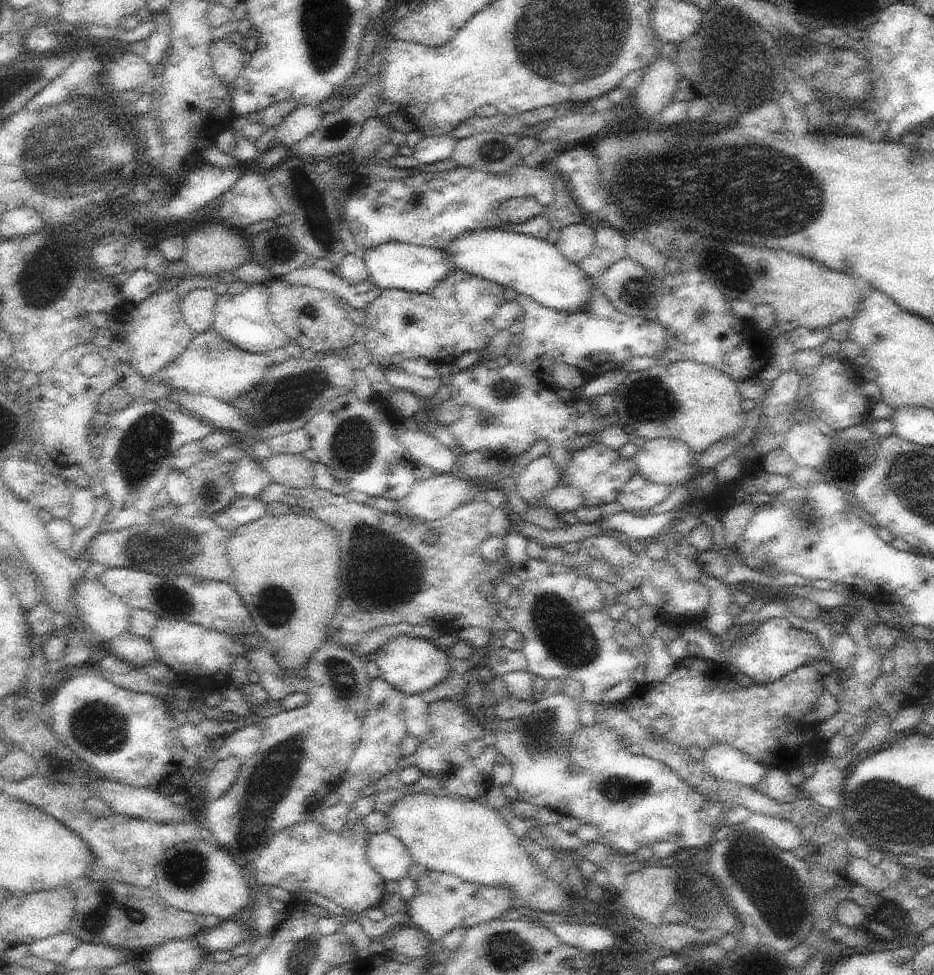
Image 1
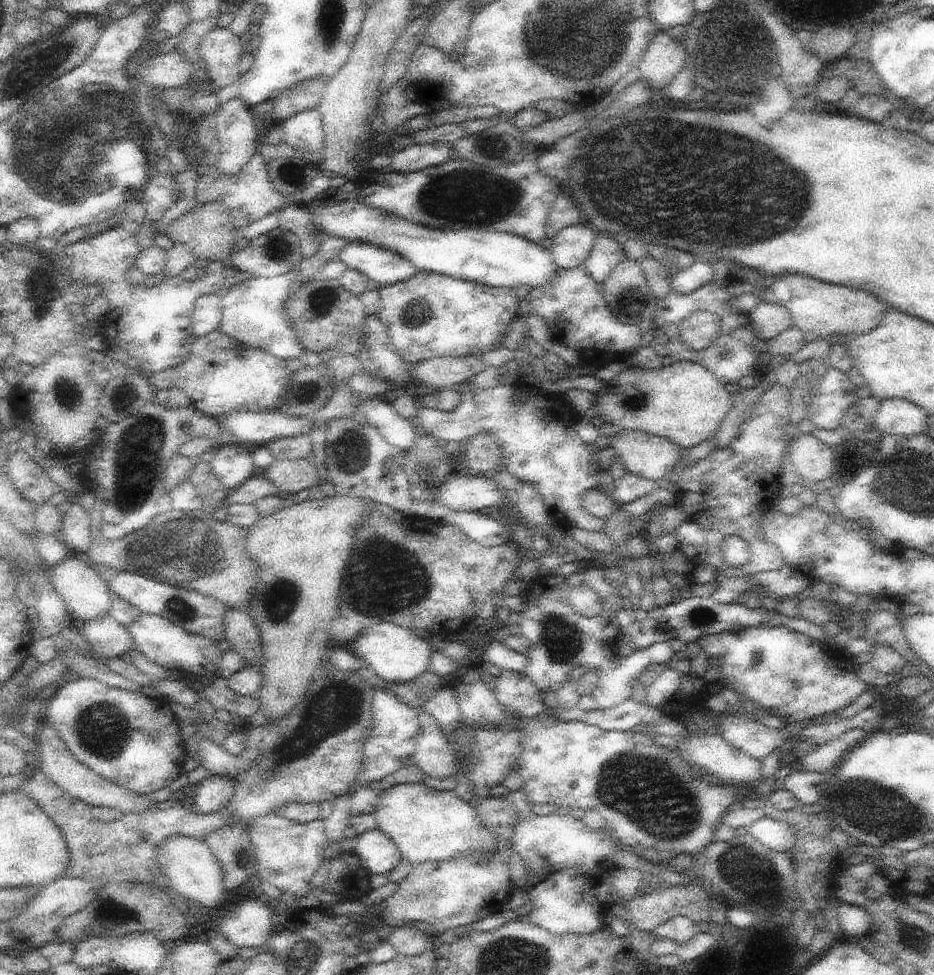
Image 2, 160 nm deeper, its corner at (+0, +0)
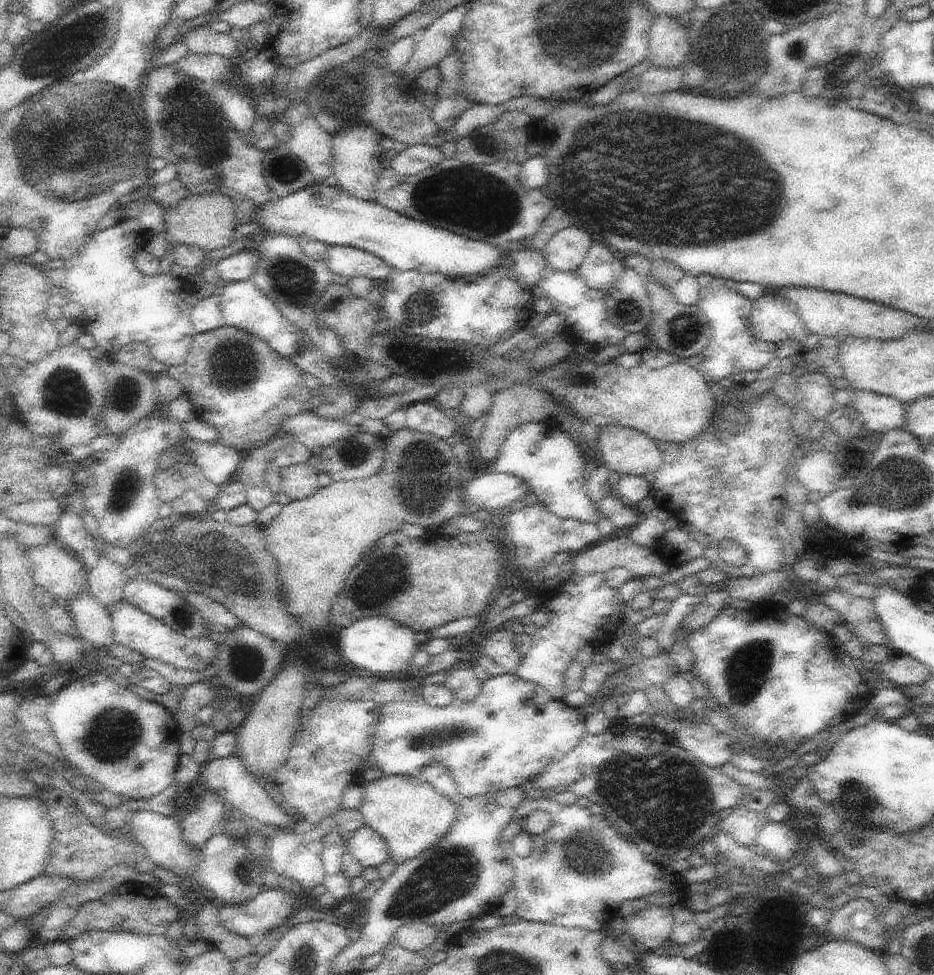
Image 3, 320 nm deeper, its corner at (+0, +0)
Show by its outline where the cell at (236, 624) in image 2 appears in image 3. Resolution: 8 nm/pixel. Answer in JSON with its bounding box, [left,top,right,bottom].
[178,592,242,634]

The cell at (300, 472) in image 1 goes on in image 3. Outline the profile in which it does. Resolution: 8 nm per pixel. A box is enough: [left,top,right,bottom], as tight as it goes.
[280,464,321,500]

